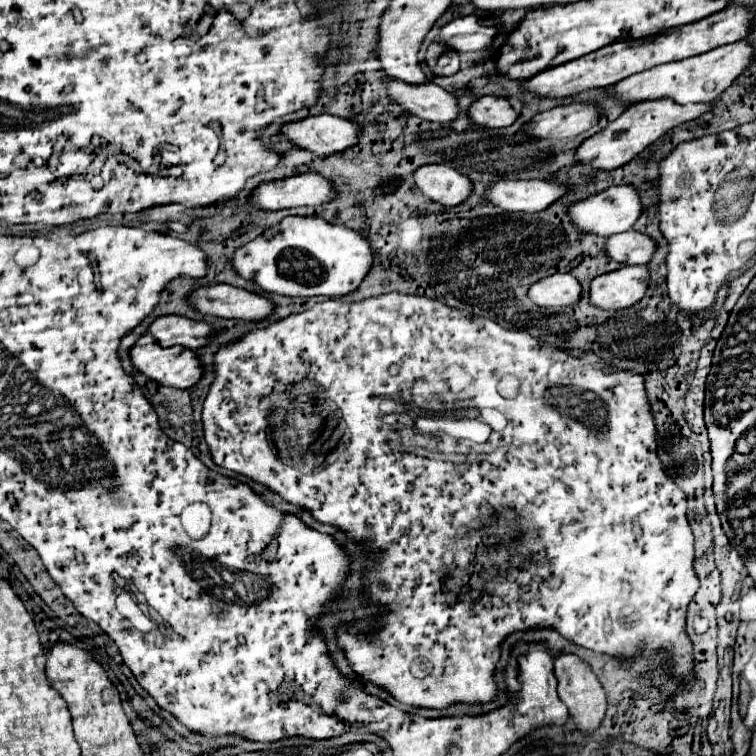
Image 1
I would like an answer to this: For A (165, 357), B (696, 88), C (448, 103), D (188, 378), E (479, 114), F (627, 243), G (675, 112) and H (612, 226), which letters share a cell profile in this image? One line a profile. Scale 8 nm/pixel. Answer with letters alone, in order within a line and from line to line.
A D
B
C
E
F
G
H

